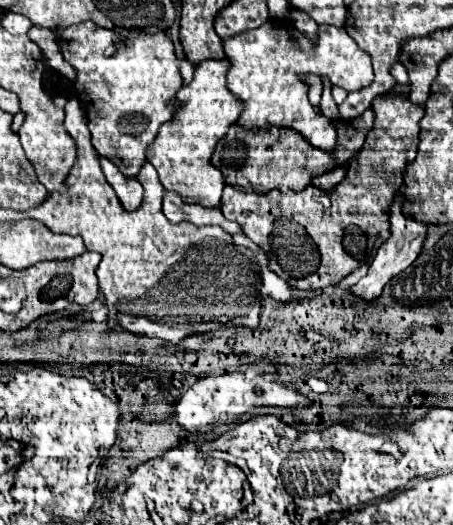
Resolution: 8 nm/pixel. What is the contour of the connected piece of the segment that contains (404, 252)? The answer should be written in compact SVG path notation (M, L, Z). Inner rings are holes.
M397 196L397 200L393 202L393 208L391 208L391 236L381 244L381 248L377 250L377 256L375 260L371 262L367 274L353 286L349 286L349 292L365 302L373 302L381 296L385 284L395 278L399 272L403 272L405 268L409 268L417 256L419 256L419 248L423 248L423 236L427 232L427 226L423 226L421 222L415 222L407 216L403 216L401 212L401 204L403 204L403 198Z

